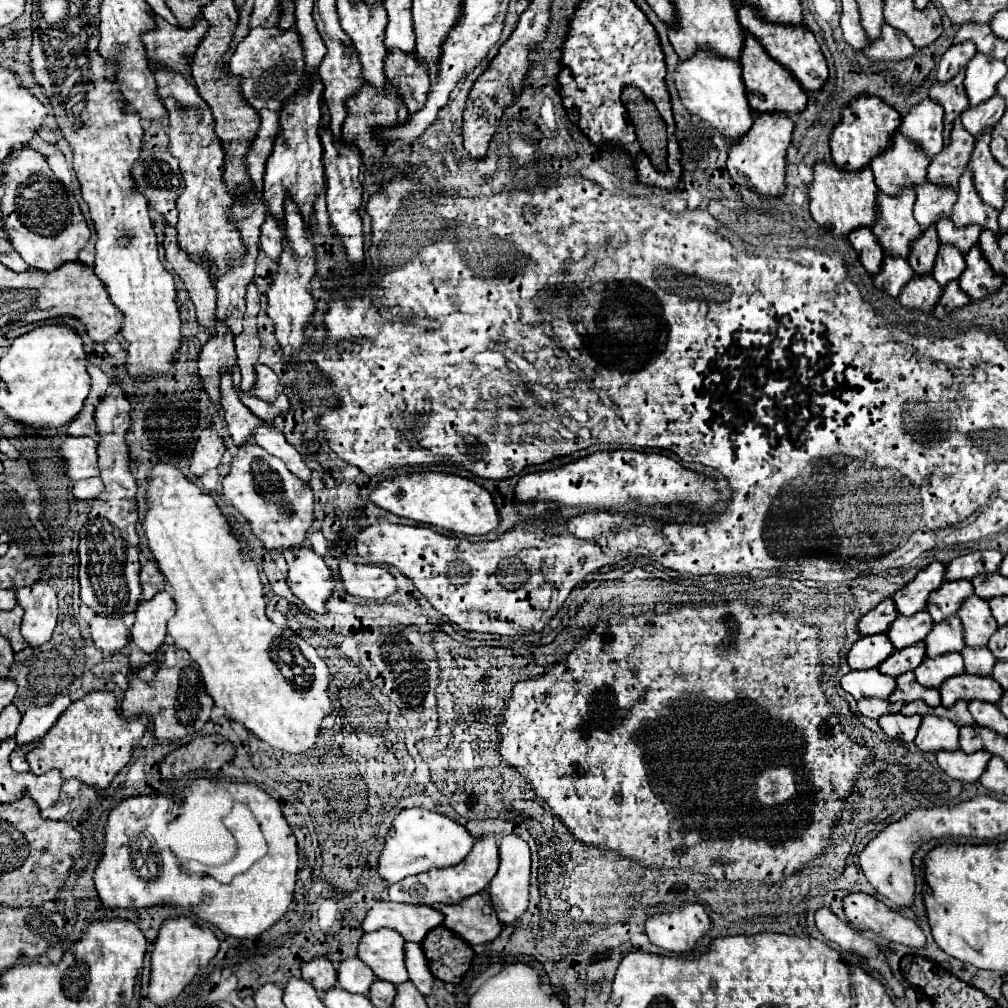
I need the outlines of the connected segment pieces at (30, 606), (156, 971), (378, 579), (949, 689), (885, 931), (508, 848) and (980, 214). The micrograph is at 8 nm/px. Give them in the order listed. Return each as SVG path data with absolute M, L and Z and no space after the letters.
M37 581L31 587L17 589L17 603L23 607L23 623L21 623L21 635L29 645L43 645L51 639L51 633L57 623L57 593L49 583Z
M177 917L163 923L159 937L155 941L155 951L151 957L151 985L149 985L149 999L157 1007L169 1005L173 999L181 995L181 991L193 981L201 967L207 967L209 961L219 951L219 939L211 929L203 929L197 923Z
M343 561L339 575L347 593L361 599L387 599L397 591L397 579L383 567Z
M957 675L947 679L941 687L941 705L953 707L957 701L987 701L987 703L999 703L1003 689L993 677L979 677L979 675Z
M851 893L843 899L843 909L849 923L861 931L873 931L887 941L901 943L907 947L925 947L925 933L921 931L921 927L915 921L903 917L901 913L889 909L873 895Z
M507 835L499 841L499 871L489 883L489 895L493 909L497 911L501 923L511 925L523 917L529 909L529 869L531 869L531 851L529 845L519 835Z
M967 169L965 175L961 175L959 179L959 199L953 207L951 221L955 223L955 227L979 225L981 229L993 231L993 235L999 235L997 217L999 217L999 211L985 205L981 197L977 195L973 181L971 181L971 171Z

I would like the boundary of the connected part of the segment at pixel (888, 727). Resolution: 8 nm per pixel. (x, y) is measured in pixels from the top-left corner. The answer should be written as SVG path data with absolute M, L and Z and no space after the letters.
M901 713L897 715L883 715L879 719L879 727L885 731L885 735L889 735L891 739L901 739L905 743L913 743L917 731L921 725L921 717L913 715L913 717L905 717Z

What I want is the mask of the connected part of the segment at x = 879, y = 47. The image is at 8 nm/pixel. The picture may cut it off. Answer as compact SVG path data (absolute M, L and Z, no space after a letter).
M885 23L883 35L877 41L873 41L863 53L871 61L901 61L901 59L913 57L917 49L913 47L913 43L903 31Z

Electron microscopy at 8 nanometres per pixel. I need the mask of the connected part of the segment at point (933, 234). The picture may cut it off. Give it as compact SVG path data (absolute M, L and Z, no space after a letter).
M929 227L927 231L923 231L923 235L913 243L913 251L909 255L909 265L915 271L915 275L931 275L933 271L933 263L937 259L937 251L939 251L939 239L937 239L937 231L935 227Z

